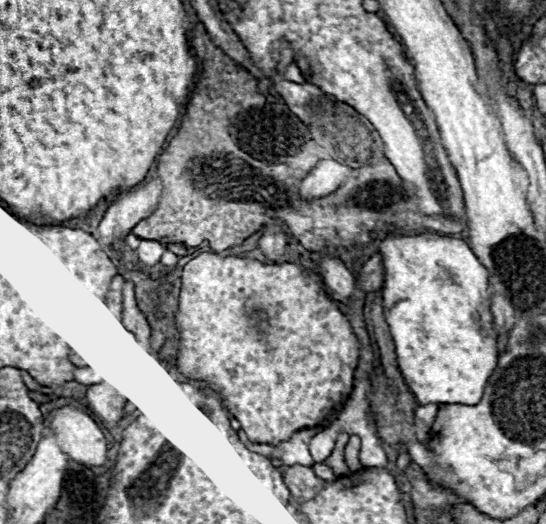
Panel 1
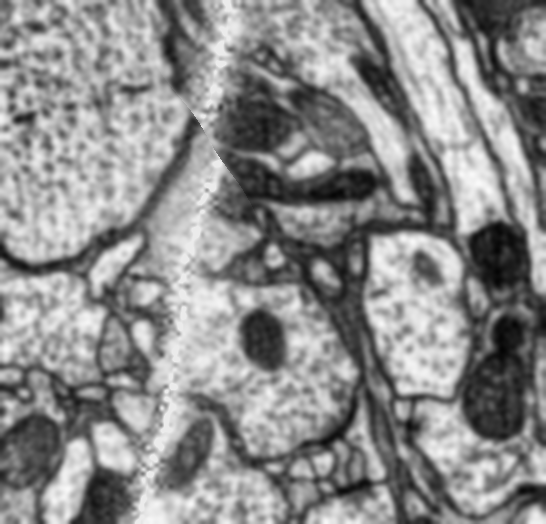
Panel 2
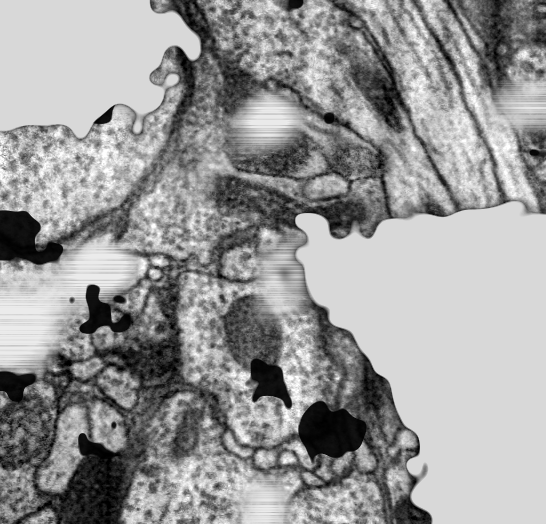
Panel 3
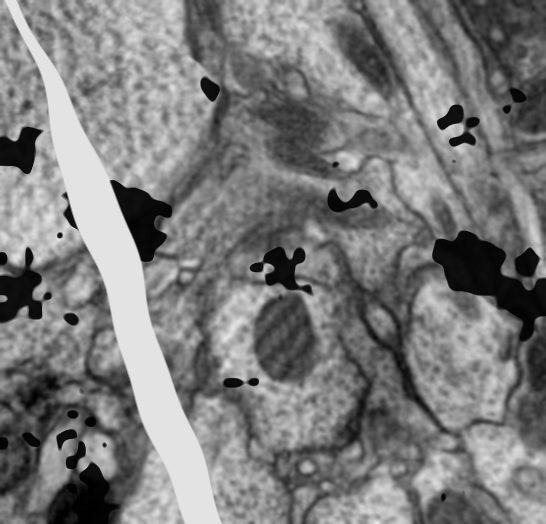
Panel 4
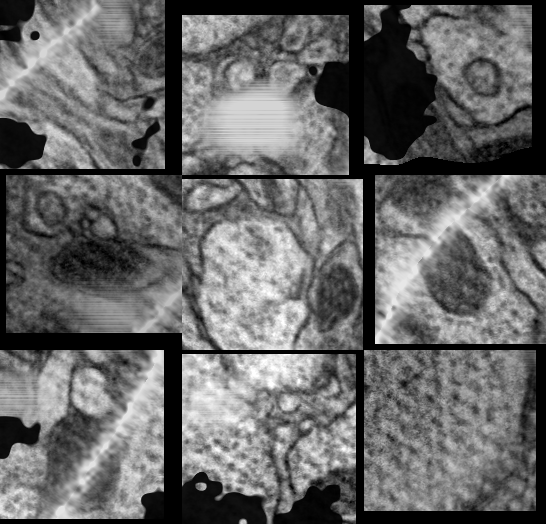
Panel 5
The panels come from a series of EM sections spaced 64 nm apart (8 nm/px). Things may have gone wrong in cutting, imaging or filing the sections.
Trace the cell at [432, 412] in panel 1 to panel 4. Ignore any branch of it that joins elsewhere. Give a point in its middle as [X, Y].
[447, 441]

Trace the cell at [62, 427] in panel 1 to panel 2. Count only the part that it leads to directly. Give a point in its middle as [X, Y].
[115, 452]

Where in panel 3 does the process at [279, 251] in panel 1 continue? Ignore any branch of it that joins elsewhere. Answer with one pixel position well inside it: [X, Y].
[268, 240]

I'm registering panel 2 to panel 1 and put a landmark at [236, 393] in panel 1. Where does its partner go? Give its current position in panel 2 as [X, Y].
[236, 412]

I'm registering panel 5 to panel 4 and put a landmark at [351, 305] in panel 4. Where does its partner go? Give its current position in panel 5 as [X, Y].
[515, 240]

